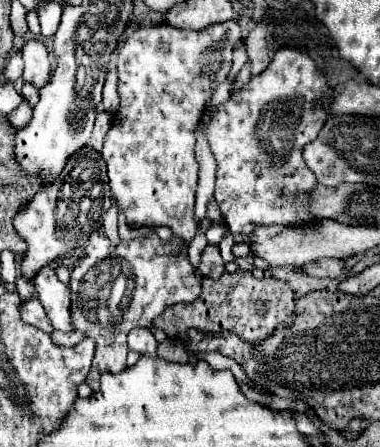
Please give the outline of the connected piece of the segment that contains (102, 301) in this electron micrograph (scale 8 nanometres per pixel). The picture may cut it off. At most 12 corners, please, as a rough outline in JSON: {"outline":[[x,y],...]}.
{"outline":[[94,233],[74,261],[86,383],[126,369],[126,335],[194,301],[186,241]]}

